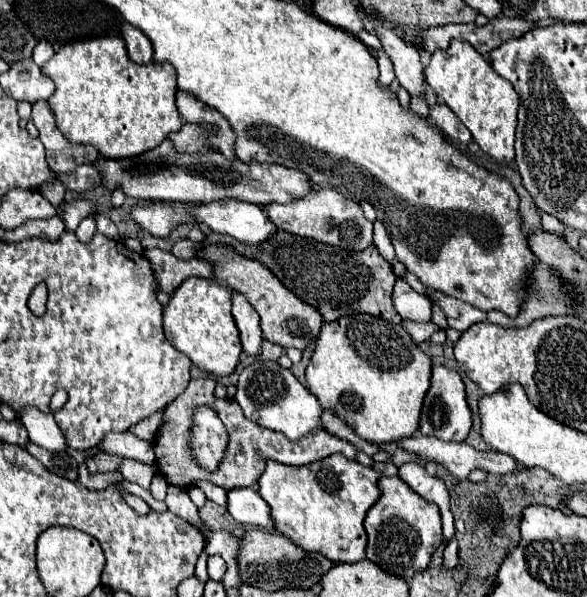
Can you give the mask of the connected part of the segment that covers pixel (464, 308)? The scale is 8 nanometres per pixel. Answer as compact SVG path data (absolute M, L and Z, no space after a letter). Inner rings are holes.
M428 289L428 291L430 291L428 295L432 295L432 299L446 313L448 327L452 327L452 329L456 329L460 333L466 331L470 325L480 323L480 321L486 319L486 311L482 311L482 309L476 309L476 307L472 307L468 303L462 303L458 299L452 299L452 297L446 297L446 295L438 293L438 291L432 291L432 289Z

